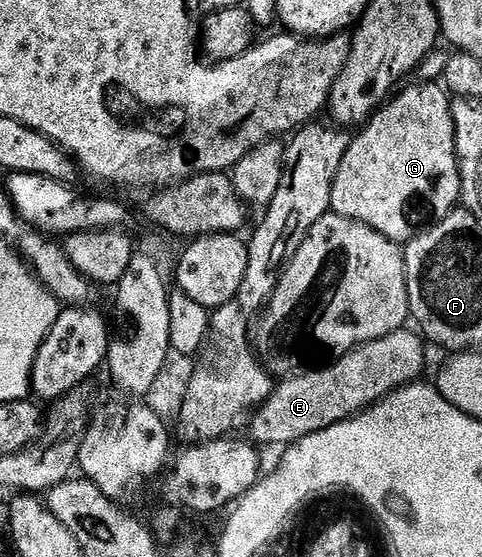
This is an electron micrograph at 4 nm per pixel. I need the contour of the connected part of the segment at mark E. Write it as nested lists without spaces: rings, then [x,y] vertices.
[[[407,327],[398,329],[381,339],[359,345],[322,367],[282,378],[269,399],[250,418],[250,440],[260,446],[292,445],[311,433],[348,421],[397,389],[416,384],[427,365],[428,346],[418,332],[409,330]]]

